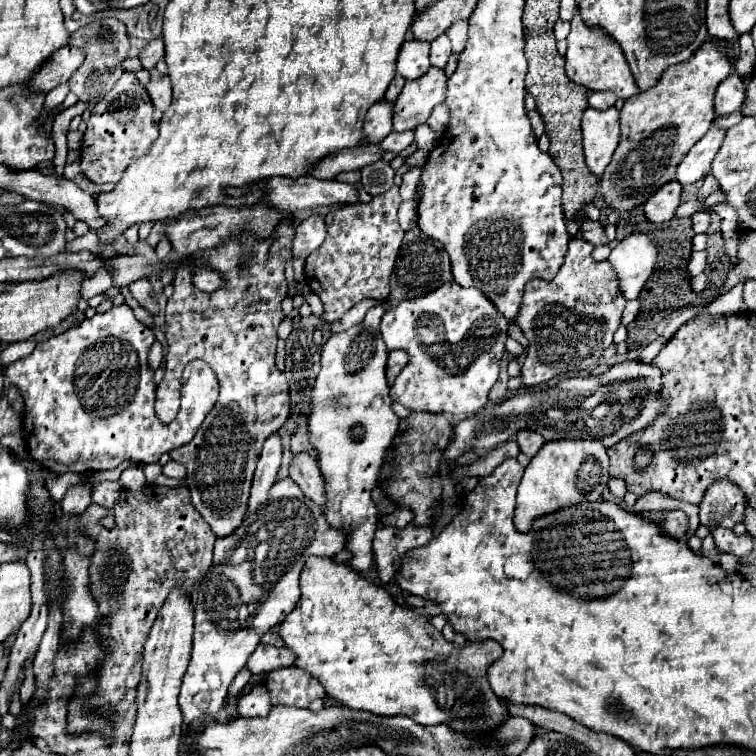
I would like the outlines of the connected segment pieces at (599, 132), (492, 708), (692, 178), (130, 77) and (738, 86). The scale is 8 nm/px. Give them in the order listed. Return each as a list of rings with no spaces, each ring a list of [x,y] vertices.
[[[588,106],[582,116],[582,136],[586,164],[590,172],[600,176],[612,160],[612,154],[620,142],[618,110],[612,108],[602,112]]]
[[[310,556],[306,566],[304,566],[304,570],[302,570],[302,576],[300,576],[300,588],[302,588],[302,596],[300,596],[296,608],[280,624],[280,636],[284,638],[284,646],[288,646],[290,650],[296,652],[296,656],[298,656],[296,658],[296,666],[306,670],[306,672],[310,672],[314,678],[318,678],[330,698],[338,700],[340,704],[344,704],[344,706],[348,706],[352,710],[366,710],[366,712],[372,712],[372,714],[378,714],[378,716],[408,716],[420,726],[446,724],[450,730],[468,734],[472,738],[492,736],[494,730],[500,726],[500,722],[504,722],[508,718],[506,702],[500,700],[500,698],[494,698],[492,688],[488,686],[488,676],[486,676],[488,666],[492,662],[496,662],[496,658],[500,658],[500,654],[502,654],[502,648],[500,648],[498,642],[486,640],[486,642],[478,642],[478,644],[466,644],[464,648],[456,648],[452,642],[446,642],[442,632],[436,630],[422,614],[418,614],[416,610],[408,610],[408,608],[398,606],[380,586],[374,586],[372,582],[368,582],[360,574],[356,574],[350,566],[340,566],[332,558]]]
[[[712,126],[708,130],[708,134],[698,144],[694,144],[694,148],[680,162],[678,172],[676,172],[676,178],[678,178],[678,182],[682,186],[698,182],[708,172],[708,168],[712,166],[712,160],[714,160],[716,152],[718,152],[718,148],[724,142],[724,134],[726,134],[726,128]]]
[[[124,72],[112,90],[92,108],[80,150],[80,168],[88,180],[96,184],[120,180],[132,160],[148,154],[152,142],[158,138],[158,124],[152,112],[154,108],[144,86],[138,84],[132,72]]]
[[[732,72],[716,88],[716,98],[714,98],[716,116],[732,114],[742,106],[742,102],[744,102],[744,82],[736,72]]]

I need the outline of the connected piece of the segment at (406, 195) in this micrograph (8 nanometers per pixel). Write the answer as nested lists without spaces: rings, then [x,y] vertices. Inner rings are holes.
[[[412,168],[410,172],[404,174],[402,186],[400,186],[400,196],[402,196],[402,200],[410,200],[410,198],[414,198],[418,178],[420,178],[420,168]]]

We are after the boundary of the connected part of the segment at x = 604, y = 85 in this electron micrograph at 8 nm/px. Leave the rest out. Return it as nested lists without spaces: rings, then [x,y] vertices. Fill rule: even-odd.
[[[580,12],[574,14],[572,18],[572,30],[568,34],[568,52],[566,52],[566,74],[572,78],[572,82],[578,82],[590,92],[600,92],[600,90],[610,90],[618,98],[626,100],[630,96],[640,94],[640,88],[634,82],[634,76],[626,64],[626,58],[622,54],[622,48],[618,42],[614,42],[610,36],[606,36],[602,30],[592,30],[588,28]]]

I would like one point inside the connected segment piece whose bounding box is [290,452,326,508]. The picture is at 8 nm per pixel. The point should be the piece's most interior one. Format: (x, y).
(303, 470)

